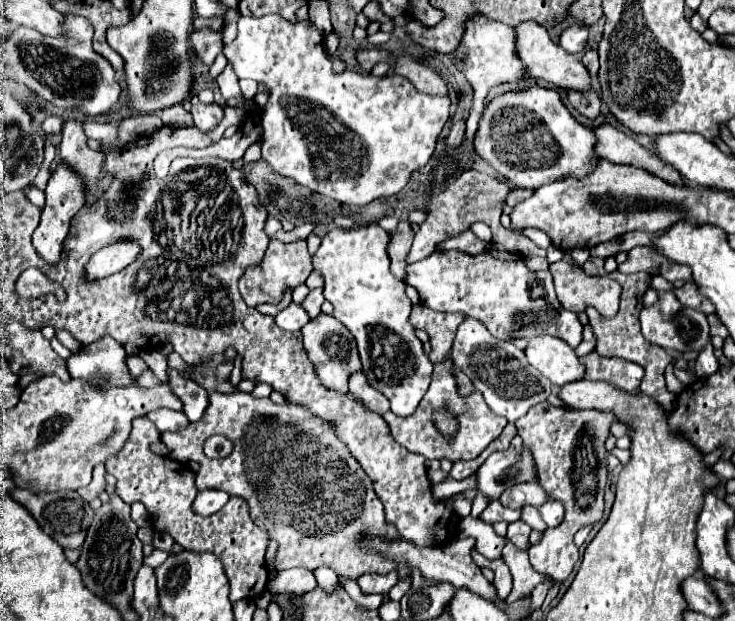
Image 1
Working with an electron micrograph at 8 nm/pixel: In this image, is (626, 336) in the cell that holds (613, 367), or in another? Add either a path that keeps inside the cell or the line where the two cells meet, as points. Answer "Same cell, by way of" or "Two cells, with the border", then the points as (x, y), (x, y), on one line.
Two cells, with the border (596, 349), (600, 356), (627, 359), (627, 361), (639, 364), (644, 369), (644, 377), (642, 378), (638, 392)

